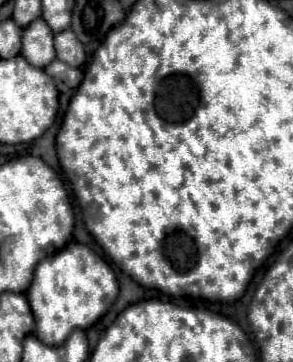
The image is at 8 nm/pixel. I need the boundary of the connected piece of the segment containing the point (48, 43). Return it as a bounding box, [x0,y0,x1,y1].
[21,18,55,68]

